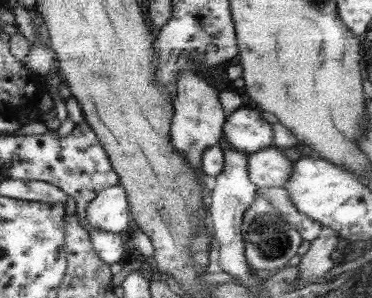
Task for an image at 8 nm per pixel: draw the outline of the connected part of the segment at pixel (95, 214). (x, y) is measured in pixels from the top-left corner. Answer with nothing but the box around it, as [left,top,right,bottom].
[86,183,133,234]

